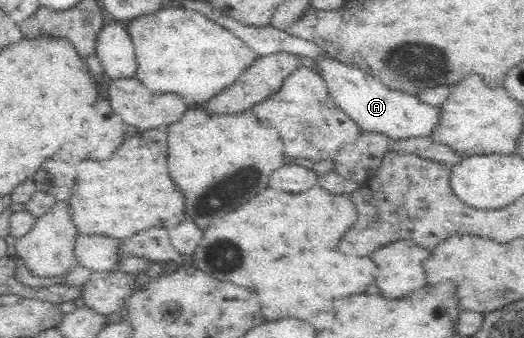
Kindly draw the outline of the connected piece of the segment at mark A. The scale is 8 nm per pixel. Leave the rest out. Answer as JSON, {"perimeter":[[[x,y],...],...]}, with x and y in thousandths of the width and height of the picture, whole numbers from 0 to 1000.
{"perimeter":[[[641,172],[607,178],[603,213],[609,213],[628,251],[630,287],[660,337],[679,361],[695,393],[725,393],[748,414],[815,408],[830,396],[844,361],[844,317],[811,308],[794,284],[739,260],[714,225],[691,204],[660,192]]]}

